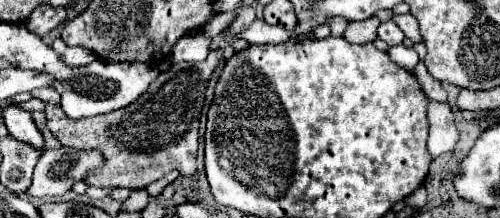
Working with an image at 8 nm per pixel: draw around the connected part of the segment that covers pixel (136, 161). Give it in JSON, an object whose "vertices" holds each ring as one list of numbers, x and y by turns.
{"vertices":[[210,52,202,62,178,62,172,64,166,72,160,72,158,78,150,84,150,88,140,96,140,100,128,104,126,108,84,118,84,120,70,120,58,104,46,104,46,124,48,130,56,136,62,146,78,148,78,150,96,150,102,154,104,164,98,170,86,174,84,182,90,186,100,188,146,188,148,184,160,180,170,170,178,170,184,178,196,174,196,150,198,150,198,122,202,112,202,96,206,92,210,74,222,60,222,52]]}

